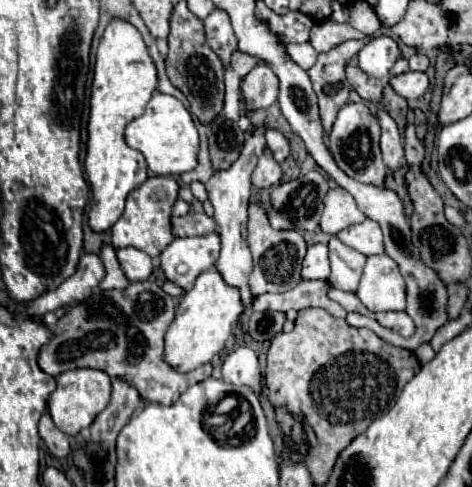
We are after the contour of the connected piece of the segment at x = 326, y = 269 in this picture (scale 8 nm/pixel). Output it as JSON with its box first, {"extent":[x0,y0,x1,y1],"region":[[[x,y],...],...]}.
{"extent":[302,244,330,280],"region":[[[326,244],[308,246],[304,264],[302,264],[302,278],[308,280],[326,280],[330,276],[330,258]]]}

